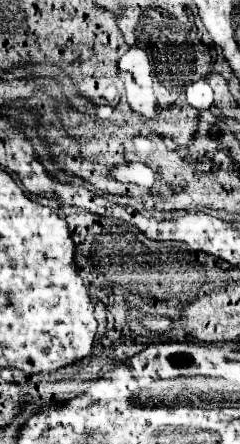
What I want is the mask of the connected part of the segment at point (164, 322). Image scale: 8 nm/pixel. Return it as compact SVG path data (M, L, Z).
M142 315L142 324L153 334L161 335L169 331L175 321L171 322L170 318L162 316Z

